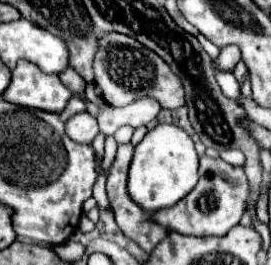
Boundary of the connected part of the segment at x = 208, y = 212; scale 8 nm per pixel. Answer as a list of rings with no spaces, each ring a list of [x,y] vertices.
[[[208,156],[200,158],[200,180],[196,188],[182,198],[178,204],[158,210],[154,214],[156,222],[164,224],[172,232],[192,234],[192,236],[224,236],[232,226],[236,226],[244,212],[250,208],[250,186],[242,166],[230,166],[224,160],[212,160]]]

